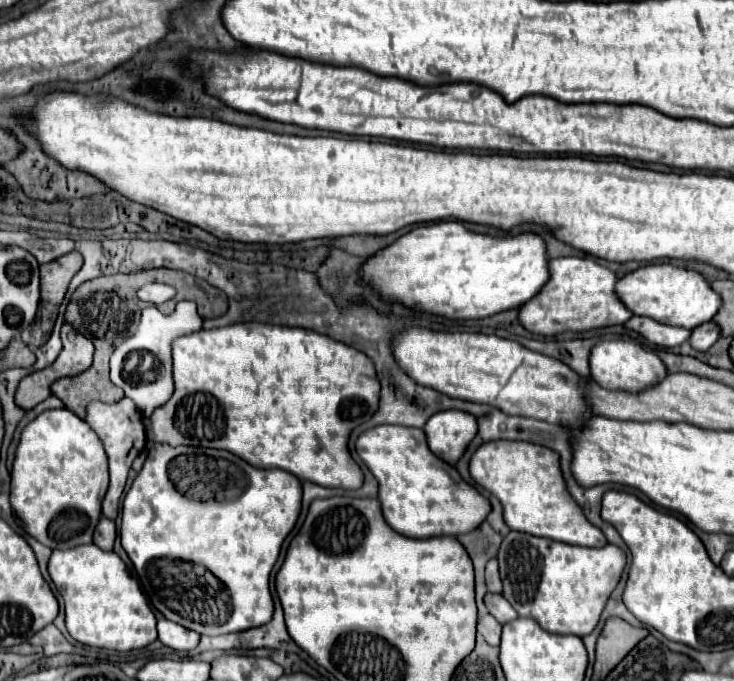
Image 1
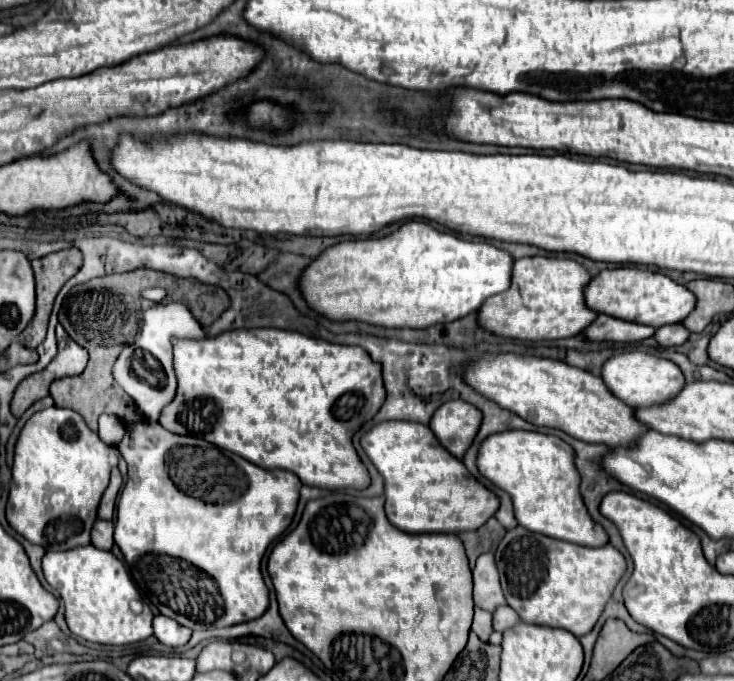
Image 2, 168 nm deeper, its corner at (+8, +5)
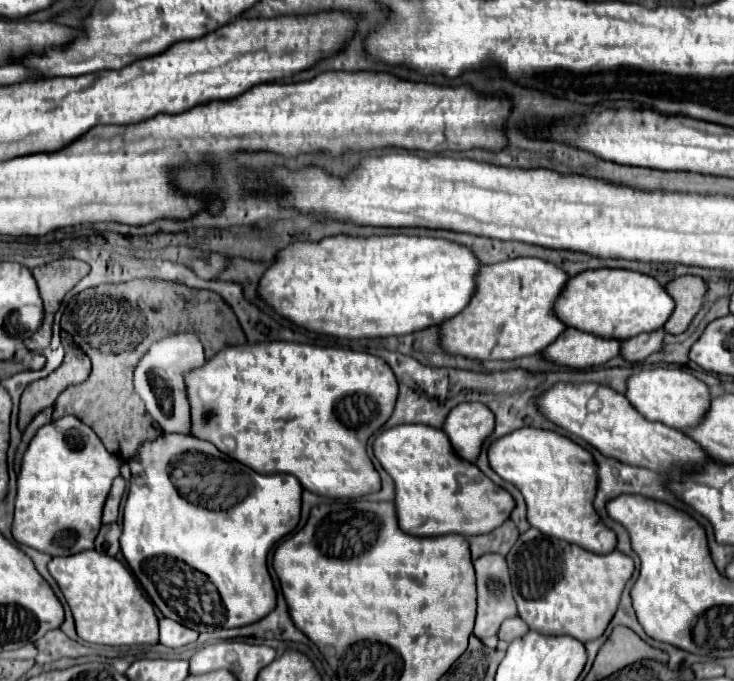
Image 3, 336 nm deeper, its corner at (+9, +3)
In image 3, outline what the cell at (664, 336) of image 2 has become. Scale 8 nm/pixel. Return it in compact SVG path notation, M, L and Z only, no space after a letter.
M660 328L660 330L654 330L650 334L640 334L640 336L634 336L630 340L624 340L620 354L628 362L640 362L650 354L660 352L662 346L664 346L664 330Z

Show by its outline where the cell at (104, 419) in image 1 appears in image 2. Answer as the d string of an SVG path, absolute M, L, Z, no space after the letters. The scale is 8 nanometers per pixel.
M117 468L111 470L111 482L103 494L103 500L101 500L101 506L99 506L99 518L101 520L111 520L113 518L113 512L115 512L115 502L117 502L117 494L121 490L121 484L123 484L123 478L119 474Z

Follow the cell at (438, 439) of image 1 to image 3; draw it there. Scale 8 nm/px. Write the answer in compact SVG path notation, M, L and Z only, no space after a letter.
M464 402L452 408L442 430L460 458L476 462L484 438L494 430L494 414L480 402Z

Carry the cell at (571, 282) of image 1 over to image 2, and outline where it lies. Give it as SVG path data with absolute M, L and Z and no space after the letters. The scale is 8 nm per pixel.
M519 258L513 262L509 288L481 304L477 324L495 336L529 342L577 336L589 322L593 322L593 318L597 318L597 312L589 310L583 300L583 286L589 280L591 276L587 270L571 258Z

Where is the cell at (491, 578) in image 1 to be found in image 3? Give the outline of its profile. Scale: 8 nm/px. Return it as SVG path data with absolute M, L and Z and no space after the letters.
M484 554L474 560L474 570L478 582L478 614L474 634L478 638L494 636L506 618L516 616L508 566L504 556Z

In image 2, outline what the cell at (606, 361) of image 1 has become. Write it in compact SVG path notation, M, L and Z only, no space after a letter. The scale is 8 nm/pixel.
M623 352L609 358L603 364L601 376L605 384L609 386L609 390L631 408L665 404L673 396L677 396L685 386L685 376L677 364L653 354L645 354L645 352Z

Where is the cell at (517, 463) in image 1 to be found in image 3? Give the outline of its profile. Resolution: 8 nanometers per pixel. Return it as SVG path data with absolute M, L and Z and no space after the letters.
M520 428L490 444L488 462L502 480L522 492L528 508L526 518L532 528L596 554L608 554L616 548L616 534L600 522L592 506L596 466L588 450L550 430Z

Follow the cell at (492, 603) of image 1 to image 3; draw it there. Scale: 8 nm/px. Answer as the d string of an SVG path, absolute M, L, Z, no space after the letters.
M514 616L514 618L508 618L508 620L504 620L504 624L500 626L500 632L498 632L498 638L500 638L500 640L506 640L506 642L510 642L510 640L514 640L514 638L520 638L520 636L524 636L526 632L528 632L528 626L526 626L526 622L524 622L522 618Z

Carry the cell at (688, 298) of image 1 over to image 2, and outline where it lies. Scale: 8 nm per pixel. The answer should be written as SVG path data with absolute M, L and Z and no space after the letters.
M639 268L601 270L597 276L591 278L589 286L585 286L585 302L597 314L609 314L613 318L647 324L653 328L677 324L693 310L693 294L689 294L685 286L673 282L663 274Z

